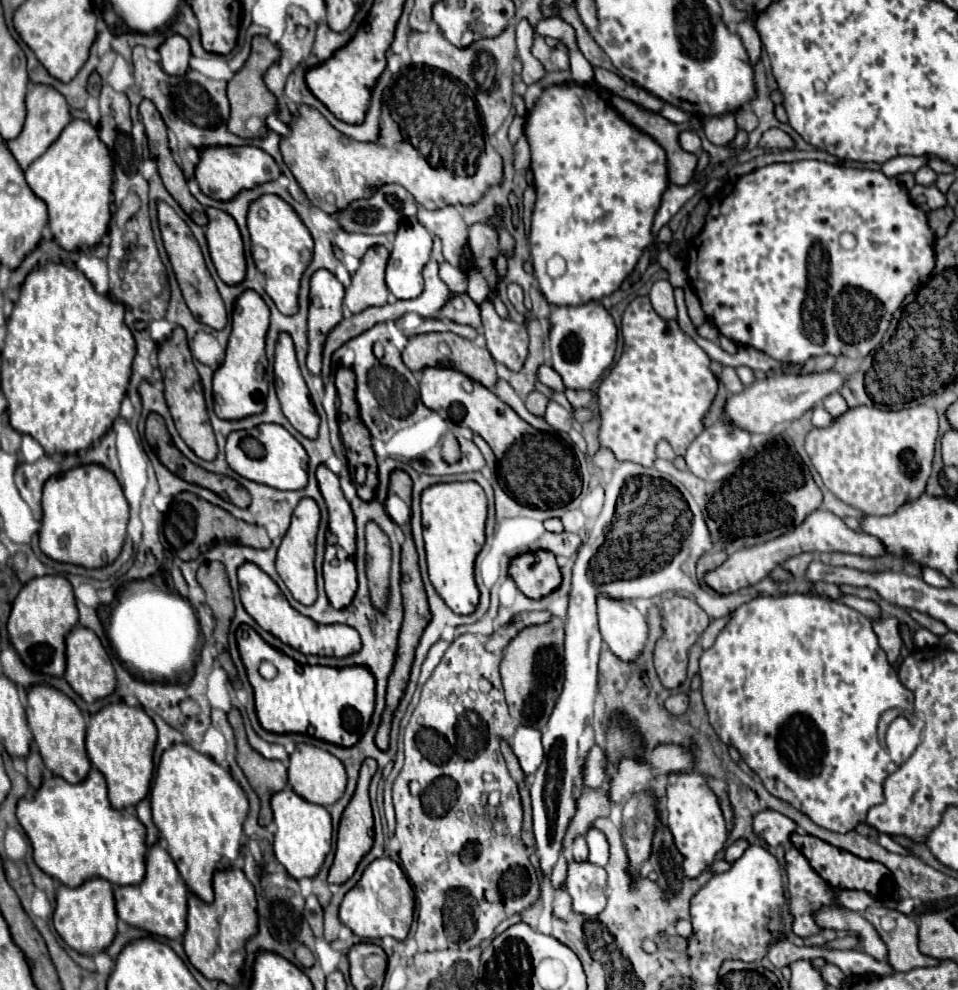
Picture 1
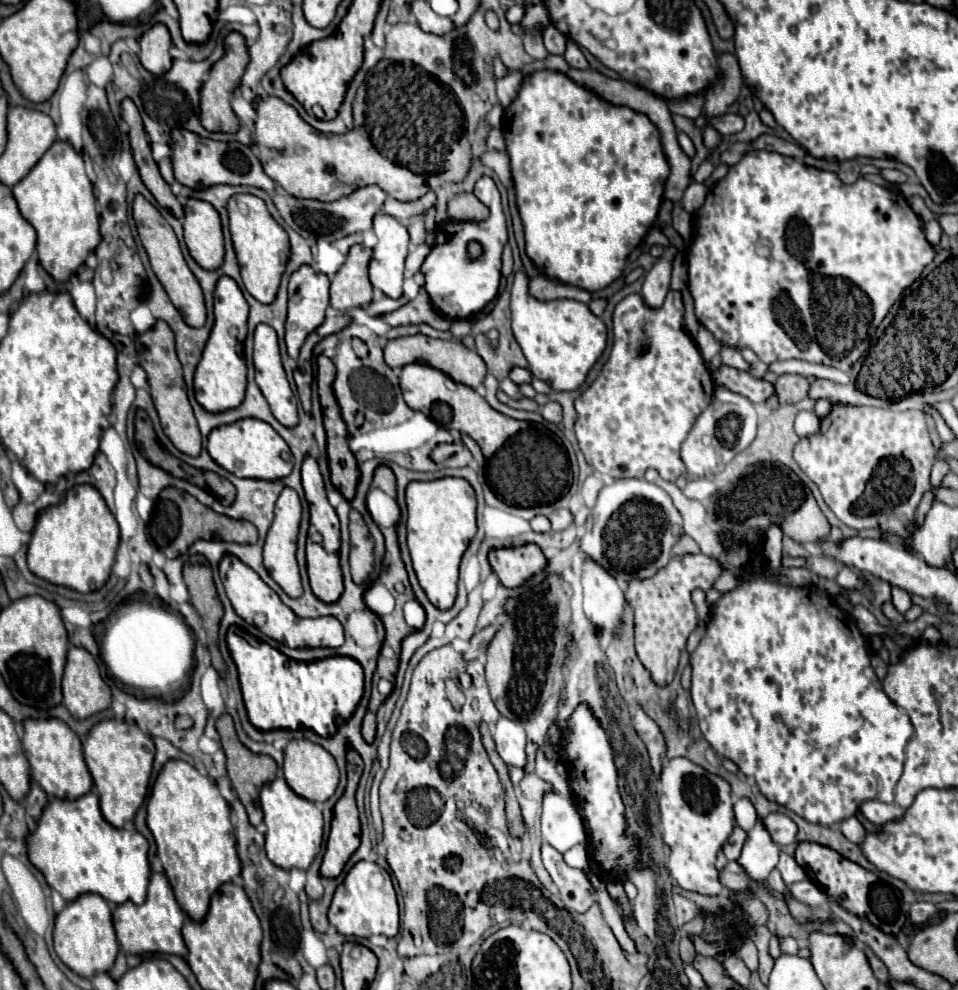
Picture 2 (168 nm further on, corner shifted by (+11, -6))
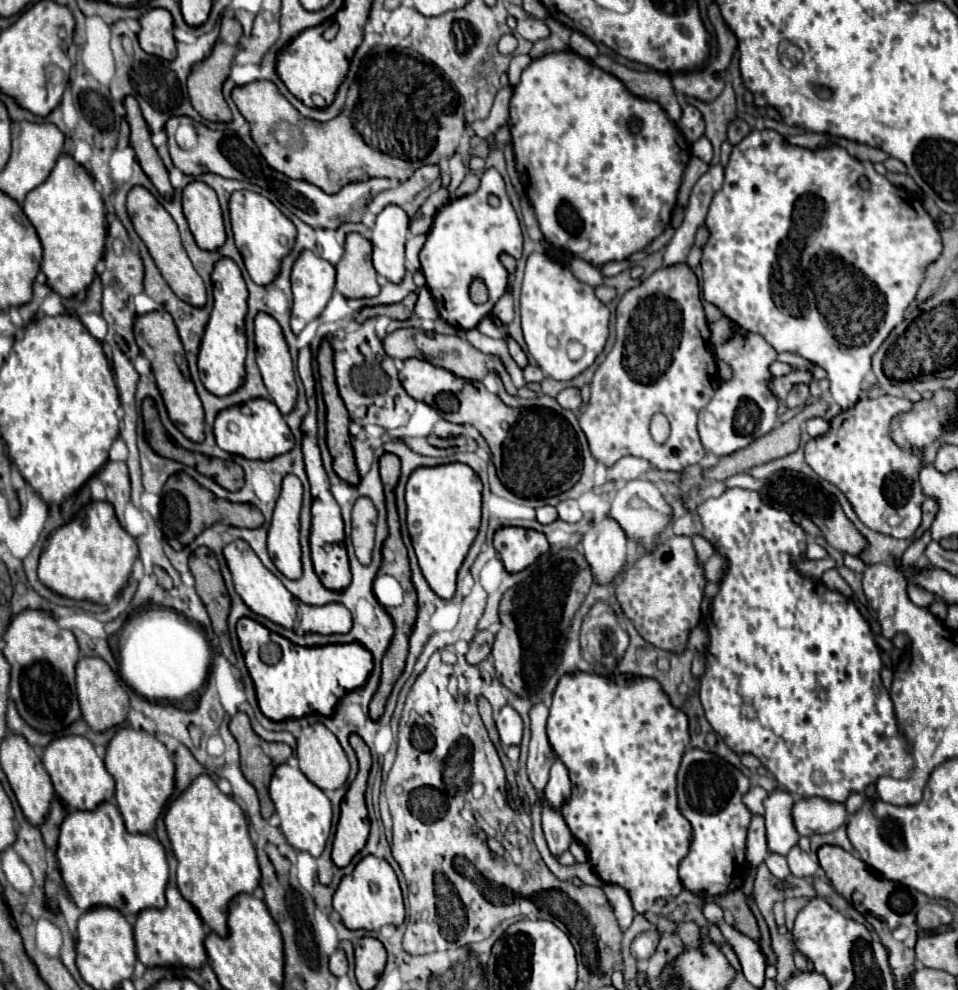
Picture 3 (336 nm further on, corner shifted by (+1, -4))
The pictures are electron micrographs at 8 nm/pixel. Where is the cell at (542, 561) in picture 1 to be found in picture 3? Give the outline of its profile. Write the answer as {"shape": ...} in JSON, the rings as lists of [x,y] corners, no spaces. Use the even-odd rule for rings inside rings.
{"shape":[[[504,526],[494,534],[494,548],[498,550],[508,572],[520,572],[530,566],[540,554],[548,552],[550,546],[542,532]]]}

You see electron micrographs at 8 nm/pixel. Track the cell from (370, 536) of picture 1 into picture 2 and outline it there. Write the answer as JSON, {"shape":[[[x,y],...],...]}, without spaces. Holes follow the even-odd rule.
{"shape":[[[350,512],[350,570],[356,584],[364,584],[368,574],[374,570],[374,538],[370,536],[362,516]]]}

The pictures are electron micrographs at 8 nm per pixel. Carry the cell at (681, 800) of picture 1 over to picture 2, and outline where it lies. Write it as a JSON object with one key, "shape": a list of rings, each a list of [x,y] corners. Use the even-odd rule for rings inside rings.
{"shape":[[[674,758],[666,762],[658,780],[658,804],[662,812],[664,842],[670,846],[668,868],[682,890],[716,896],[722,892],[718,870],[714,866],[716,852],[732,834],[736,824],[730,784],[690,762],[688,758]]]}

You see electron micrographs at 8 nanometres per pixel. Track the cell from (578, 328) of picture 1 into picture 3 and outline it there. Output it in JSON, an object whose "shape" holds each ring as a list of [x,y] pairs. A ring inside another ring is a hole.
{"shape":[[[544,250],[532,252],[526,260],[519,308],[528,350],[546,376],[554,380],[572,380],[584,372],[596,360],[608,340],[610,310],[596,298],[592,286],[576,280],[568,266],[552,260]],[[570,340],[584,346],[586,352],[582,358],[572,360],[568,356],[566,346]]]}

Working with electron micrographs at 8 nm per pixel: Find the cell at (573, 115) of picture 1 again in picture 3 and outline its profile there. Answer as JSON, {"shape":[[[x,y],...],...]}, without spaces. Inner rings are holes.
{"shape":[[[562,50],[562,52],[548,52],[536,60],[532,60],[530,66],[522,72],[520,84],[514,86],[514,94],[510,100],[508,126],[510,126],[510,134],[512,134],[516,170],[520,174],[522,184],[524,184],[526,196],[528,196],[530,204],[534,206],[536,220],[540,222],[540,230],[546,236],[546,240],[552,242],[554,246],[562,248],[562,242],[586,240],[586,244],[588,244],[586,250],[578,252],[576,256],[594,264],[594,266],[600,266],[600,264],[606,264],[610,260],[624,260],[630,254],[644,250],[670,224],[672,208],[676,204],[676,194],[678,194],[678,188],[682,184],[686,164],[690,160],[690,144],[684,140],[684,134],[678,130],[678,126],[674,122],[670,122],[670,118],[666,118],[666,112],[662,110],[662,106],[658,106],[658,102],[646,102],[644,98],[634,98],[634,94],[630,94],[630,90],[626,90],[626,86],[622,86],[622,82],[618,82],[618,78],[614,78],[612,74],[606,74],[604,70],[598,70],[598,66],[594,66],[588,58],[584,58],[572,50]],[[632,116],[640,118],[640,122],[642,122],[642,130],[638,134],[632,134],[628,130]]]}

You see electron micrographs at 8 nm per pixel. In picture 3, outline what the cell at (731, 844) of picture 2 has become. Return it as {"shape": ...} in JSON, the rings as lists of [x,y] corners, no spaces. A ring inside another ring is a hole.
{"shape":[[[754,814],[752,822],[750,822],[750,828],[748,828],[746,860],[750,862],[750,866],[760,866],[766,856],[768,856],[768,846],[766,846],[764,818],[760,814]]]}

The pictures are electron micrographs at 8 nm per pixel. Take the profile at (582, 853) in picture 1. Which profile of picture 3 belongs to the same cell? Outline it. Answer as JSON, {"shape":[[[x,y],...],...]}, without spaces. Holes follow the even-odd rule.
{"shape":[[[554,754],[554,762],[550,768],[550,780],[546,784],[546,800],[552,808],[560,810],[562,802],[566,802],[570,798],[570,778],[568,778],[568,770],[566,766],[562,766],[562,762],[556,758]]]}

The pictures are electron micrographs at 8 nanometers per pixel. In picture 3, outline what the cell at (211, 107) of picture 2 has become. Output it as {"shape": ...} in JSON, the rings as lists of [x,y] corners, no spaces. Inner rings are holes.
{"shape":[[[222,16],[222,28],[220,28],[220,36],[210,52],[208,58],[204,58],[202,62],[198,62],[192,72],[190,72],[190,78],[186,80],[186,86],[188,86],[188,96],[190,96],[190,102],[194,106],[194,110],[198,110],[198,114],[202,114],[202,118],[210,120],[210,122],[230,122],[232,120],[232,114],[230,114],[230,108],[226,104],[226,100],[222,98],[222,82],[228,78],[230,74],[230,62],[234,60],[234,54],[238,50],[238,40],[242,36],[242,26],[238,24],[236,18],[228,18],[228,16]]]}

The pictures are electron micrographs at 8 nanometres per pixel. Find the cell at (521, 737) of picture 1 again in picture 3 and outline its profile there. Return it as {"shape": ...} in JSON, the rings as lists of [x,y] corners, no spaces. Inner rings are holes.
{"shape":[[[506,704],[496,714],[494,722],[496,722],[498,734],[500,734],[500,742],[502,742],[504,748],[508,748],[512,744],[520,744],[520,740],[522,740],[522,718],[512,706]]]}

